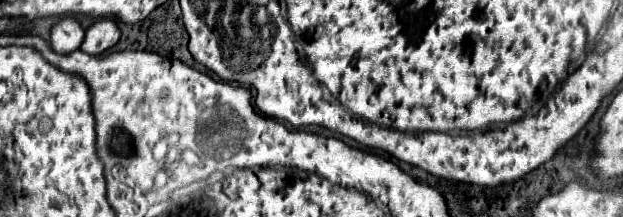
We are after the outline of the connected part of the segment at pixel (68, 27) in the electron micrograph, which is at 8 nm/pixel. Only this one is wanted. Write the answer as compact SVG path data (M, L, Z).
M62 18L50 30L50 44L60 54L68 54L80 48L82 38L84 38L84 30L76 18Z

